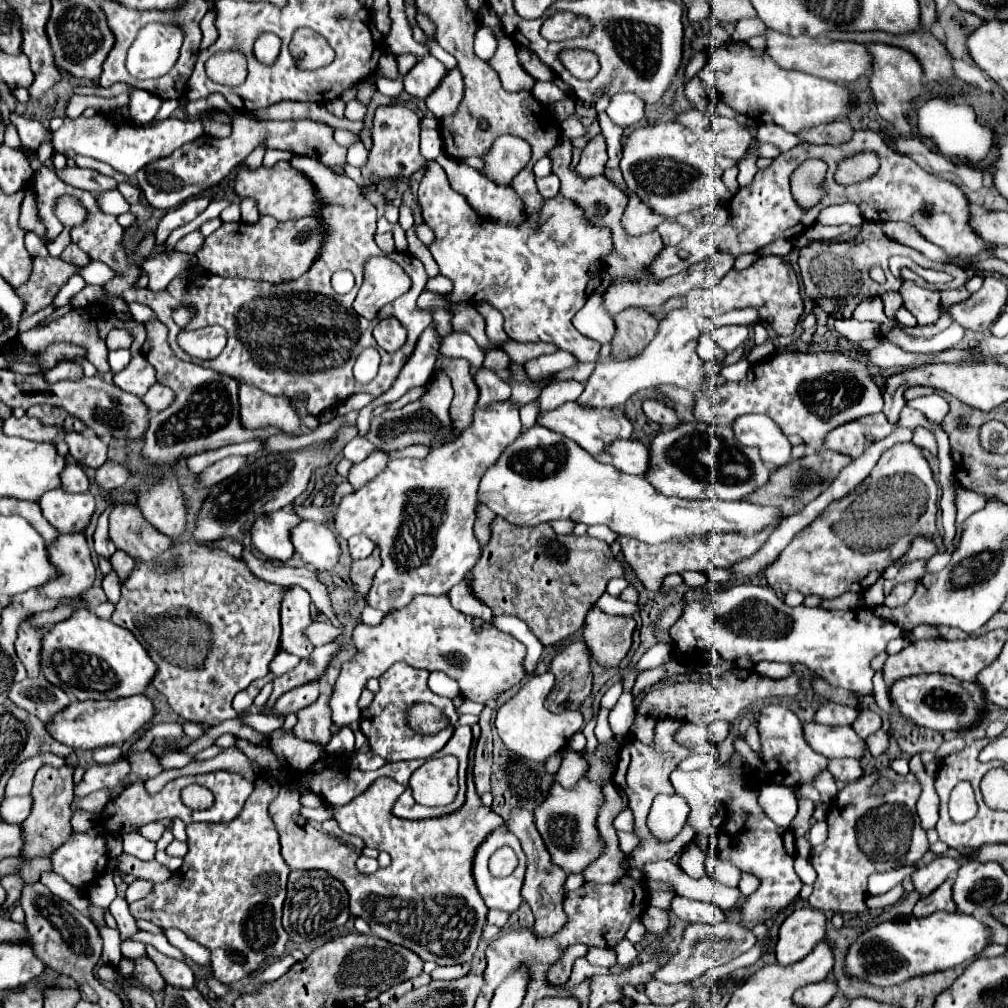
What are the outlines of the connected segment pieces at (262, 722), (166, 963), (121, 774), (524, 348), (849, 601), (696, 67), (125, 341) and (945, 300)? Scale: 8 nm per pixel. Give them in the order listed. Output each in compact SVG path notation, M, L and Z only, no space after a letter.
M248 715L246 721L248 721L248 725L252 725L252 727L254 727L256 731L260 731L262 735L270 735L272 731L280 729L282 723L284 723L284 719L272 717L272 715Z
M152 945L146 946L146 951L148 951L148 957L156 963L156 967L160 969L162 977L178 987L178 989L192 989L194 987L194 973L192 969L186 965L186 963L180 963L176 959L170 959L166 955L162 955L160 951L156 951Z
M128 759L110 765L94 765L84 773L82 781L74 787L74 797L86 797L98 789L108 787L114 791L114 799L116 799L118 793L122 791L122 783L126 781L128 773L130 773Z
M508 339L504 343L504 351L508 353L508 357L516 363L526 363L534 357L540 357L540 355L550 355L550 353L556 353L558 349L550 343L518 343L514 339Z
M846 593L846 595L840 595L832 601L822 601L820 607L822 609L856 609L858 607L858 597L860 595L854 595L854 593Z
M702 49L702 51L696 51L696 55L692 57L692 61L690 61L690 65L686 67L686 81L690 81L702 67L704 67L704 63L706 63L706 59L708 59L708 51L706 49Z
M112 329L110 335L106 337L108 349L128 349L132 343L132 335L126 329Z
M960 287L956 290L947 290L941 292L941 302L944 309L948 309L952 303L966 299L970 293L966 291L966 287Z

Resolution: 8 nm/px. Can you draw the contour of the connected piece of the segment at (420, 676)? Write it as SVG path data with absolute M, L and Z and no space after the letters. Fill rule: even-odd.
M396 663L390 667L382 677L380 677L380 691L376 693L372 705L362 711L362 717L359 720L360 730L368 739L370 749L376 755L380 755L386 761L406 761L406 759L428 759L432 753L440 751L448 739L454 733L454 725L458 721L458 713L452 705L450 699L440 697L430 691L428 687L428 671L424 669L414 669L408 663ZM414 703L430 703L436 709L440 709L444 715L448 715L450 725L444 731L438 731L434 735L422 735L416 733L408 727L406 723L406 711Z

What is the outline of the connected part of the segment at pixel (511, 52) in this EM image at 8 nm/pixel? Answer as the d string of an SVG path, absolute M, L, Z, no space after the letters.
M502 37L498 39L498 49L496 55L488 61L500 75L502 87L508 91L532 91L536 79L530 77L518 63L516 57L516 45L510 37Z

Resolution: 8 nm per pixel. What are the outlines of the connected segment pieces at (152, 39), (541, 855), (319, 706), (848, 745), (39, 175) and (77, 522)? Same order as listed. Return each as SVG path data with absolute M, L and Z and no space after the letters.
M146 25L140 29L136 41L128 49L128 71L138 79L154 79L166 75L178 59L182 39L184 35L176 25Z
M516 807L510 815L510 819L506 821L506 829L510 833L514 833L520 843L522 843L522 849L526 853L526 859L528 859L528 865L526 865L526 879L524 879L524 885L522 885L522 897L524 901L530 905L534 917L536 917L536 925L534 925L534 935L536 937L552 937L556 931L560 931L560 927L564 927L564 921L568 919L564 909L562 909L562 901L564 901L564 881L566 881L566 873L556 867L552 861L550 861L550 855L544 847L544 841L534 825L534 815L530 811L524 811L522 807Z
M322 695L316 703L300 709L298 715L298 723L292 727L292 733L298 739L310 741L310 743L318 743L320 747L326 747L330 743L330 709L328 709L328 699L330 695Z
M808 723L804 725L804 737L810 743L810 747L826 755L826 759L836 757L862 759L866 753L866 741L860 739L850 725L830 727L820 723Z
M40 167L38 171L34 171L32 187L36 191L40 219L44 221L44 225L48 229L48 237L56 237L60 233L60 227L58 227L58 217L54 213L55 201L58 197L66 195L68 187L48 167Z
M54 489L42 495L38 501L44 517L60 533L82 533L90 525L90 519L96 511L96 499L88 493L66 493Z

